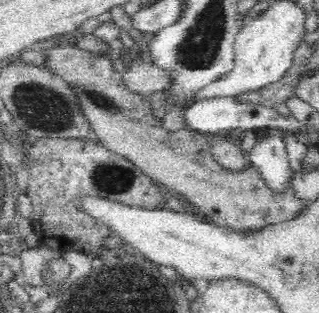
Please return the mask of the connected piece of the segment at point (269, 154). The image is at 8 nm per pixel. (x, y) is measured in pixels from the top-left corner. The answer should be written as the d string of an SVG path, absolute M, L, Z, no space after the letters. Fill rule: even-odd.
M257 130L259 142L250 149L249 160L261 171L266 184L281 188L295 171L290 167L284 132L282 130Z

